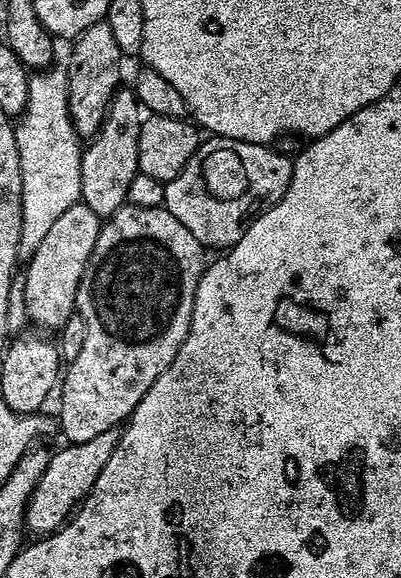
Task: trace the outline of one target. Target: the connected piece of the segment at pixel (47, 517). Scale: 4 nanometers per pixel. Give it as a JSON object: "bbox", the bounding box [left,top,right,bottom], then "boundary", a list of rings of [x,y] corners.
{"bbox":[25,428,120,535],"boundary":[[[113,428],[94,439],[88,439],[86,443],[67,443],[64,444],[64,449],[56,448],[52,452],[49,467],[45,467],[45,475],[37,479],[37,487],[33,487],[33,495],[27,504],[25,529],[28,534],[50,535],[67,524],[77,506],[93,487],[93,483],[97,483],[97,475],[101,475],[101,467],[109,463],[109,455],[115,453],[120,436],[120,430]]]}

